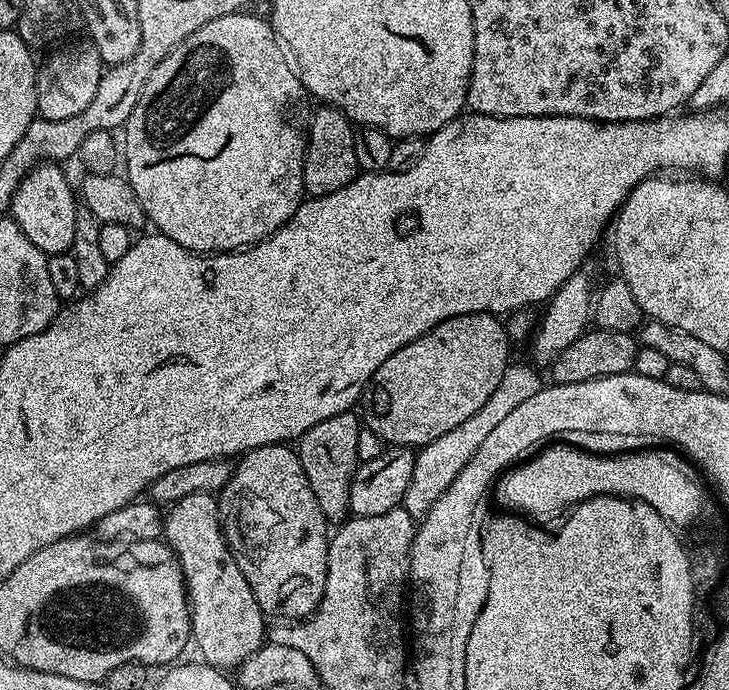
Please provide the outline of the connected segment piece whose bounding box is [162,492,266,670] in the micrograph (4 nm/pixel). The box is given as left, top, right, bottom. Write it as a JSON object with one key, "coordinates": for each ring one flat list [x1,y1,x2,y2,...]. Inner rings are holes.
{"coordinates":[[198,492,186,494,186,498,175,501,163,517,162,536,168,547,172,549,183,579,186,581,186,599,192,613,191,637,194,639,194,648,196,644,197,650,204,655,200,655,203,663,221,670,235,669,246,658,250,658,250,654,254,654,265,644,266,614,258,606,252,588,246,582,242,570,238,570,238,562,234,562,232,551,228,549,224,529,220,527,217,497,211,492]]}

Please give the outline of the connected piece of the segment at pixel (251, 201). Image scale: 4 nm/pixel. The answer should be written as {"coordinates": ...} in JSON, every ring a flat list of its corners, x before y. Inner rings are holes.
{"coordinates":[[237,10,226,14,222,18,214,18,214,22,206,22,206,26,202,26,202,30,194,30,194,34,190,34,190,38,182,41,176,49,169,54,162,62,158,62,158,66,150,74,150,78,144,84,143,90,140,92,138,102,134,106,134,110,130,114,127,124,122,129,122,164,128,167,126,171,126,178,130,182,130,186,134,190,134,194,138,198,138,202,142,206,144,215,149,225,153,224,155,231,161,236,168,236,174,242,178,242,178,246,182,246,191,252,198,252,201,254,215,254,217,252,234,252,242,248,251,248,260,240,266,240,268,237,274,235,281,226,291,218,294,210,298,210,298,206,305,199,306,193,304,191,304,147,308,145,307,131,310,123,309,109,304,109,304,100,306,101,306,93,303,84,300,83,299,75,290,63,289,57,286,55,285,49,282,47,276,31,272,29,271,23,267,19,264,20,260,16,251,16,252,12,248,10]]}

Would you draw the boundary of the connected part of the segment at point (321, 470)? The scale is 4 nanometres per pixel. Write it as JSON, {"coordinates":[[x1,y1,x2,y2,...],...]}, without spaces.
{"coordinates":[[355,411,334,414,334,418,326,418,326,422,318,422,318,426,310,426,298,441,298,451,302,470,310,482,310,490,314,490,314,498,318,498,318,506,322,506,322,514,329,522,340,522,349,515,348,499,352,476,361,463,358,458,358,434,362,420]]}

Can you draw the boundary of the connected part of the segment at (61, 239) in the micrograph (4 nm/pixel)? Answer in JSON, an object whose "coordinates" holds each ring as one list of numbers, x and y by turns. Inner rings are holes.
{"coordinates":[[41,162,32,171,24,175,16,192,12,196,10,205,11,219,16,221,22,234,38,246,48,256,59,252,69,251,74,242,74,218,78,207,78,196,68,185,64,172,59,163]]}

